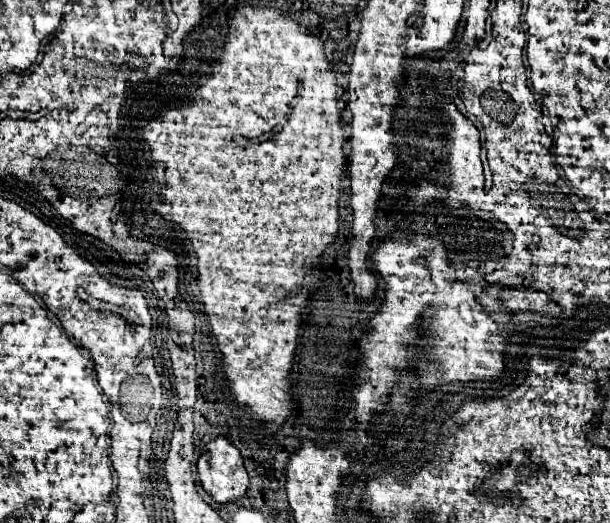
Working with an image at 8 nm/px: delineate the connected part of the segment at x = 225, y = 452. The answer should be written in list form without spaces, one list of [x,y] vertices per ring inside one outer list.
[[[223,435],[211,439],[197,461],[203,489],[219,503],[235,501],[245,495],[249,477],[239,449]]]

